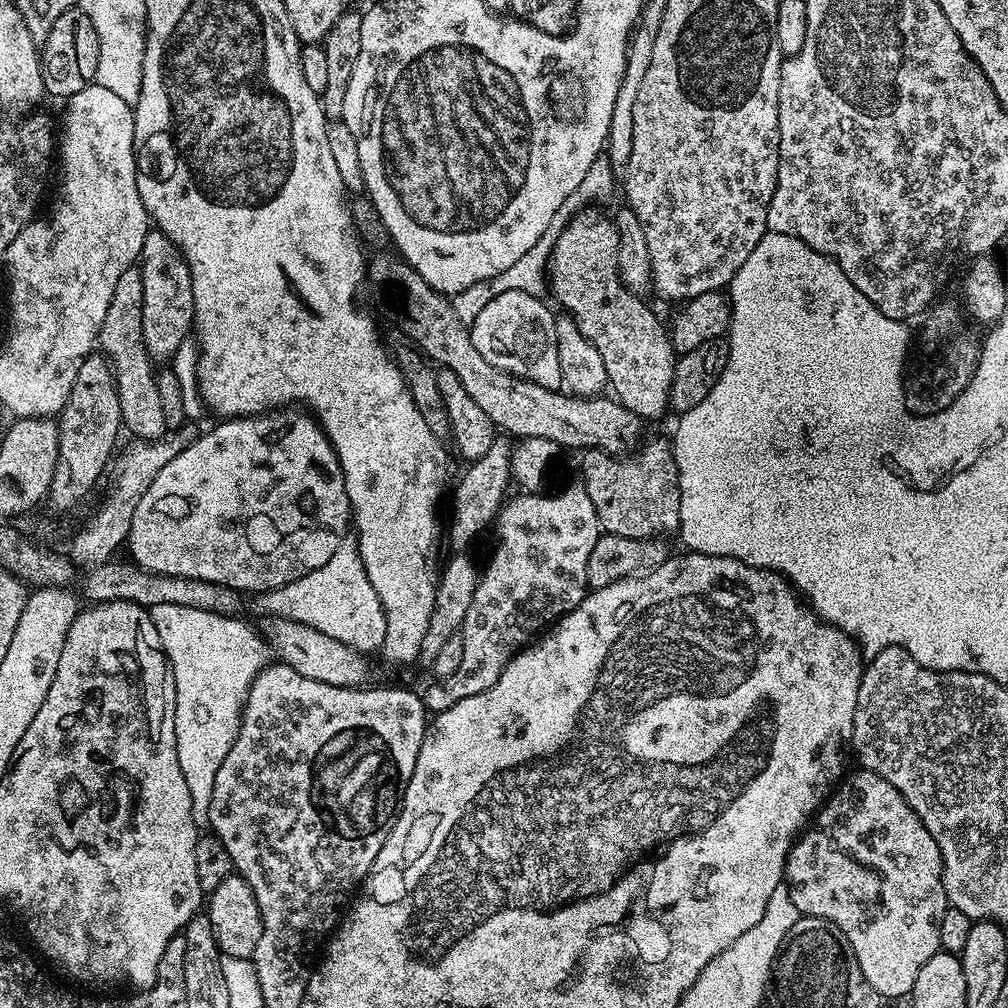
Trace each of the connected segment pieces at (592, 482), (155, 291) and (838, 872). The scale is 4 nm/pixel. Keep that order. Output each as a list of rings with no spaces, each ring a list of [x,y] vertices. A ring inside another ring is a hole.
[[[652,440],[646,444],[635,454],[620,455],[590,448],[581,455],[584,456],[580,460],[584,471],[582,486],[590,494],[590,502],[594,502],[604,532],[651,540],[667,537],[667,532],[675,533],[680,527],[680,475],[669,441]]]
[[[149,230],[142,242],[138,267],[142,274],[142,338],[154,362],[168,362],[190,336],[194,322],[192,279],[184,252],[166,233]]]
[[[863,770],[855,771],[849,771],[841,779],[831,795],[823,801],[819,811],[815,813],[810,827],[793,843],[792,849],[788,851],[788,859],[784,862],[784,880],[790,898],[801,914],[814,918],[826,918],[826,922],[834,922],[834,926],[838,926],[838,930],[842,930],[842,934],[846,934],[846,942],[850,942],[850,946],[854,950],[854,958],[858,958],[858,966],[862,966],[862,974],[866,978],[866,982],[870,982],[870,986],[874,986],[874,990],[880,997],[907,997],[914,986],[914,978],[918,978],[918,970],[922,970],[922,966],[926,966],[926,962],[930,962],[930,958],[935,952],[941,951],[938,926],[942,926],[942,914],[946,914],[946,910],[950,907],[948,895],[944,889],[942,858],[938,850],[938,842],[934,842],[930,830],[926,830],[926,826],[922,826],[918,814],[914,814],[910,805],[902,798],[902,794],[898,794],[898,790],[894,790],[894,786],[890,786],[890,782],[886,782],[886,778],[882,778],[878,774]]]

